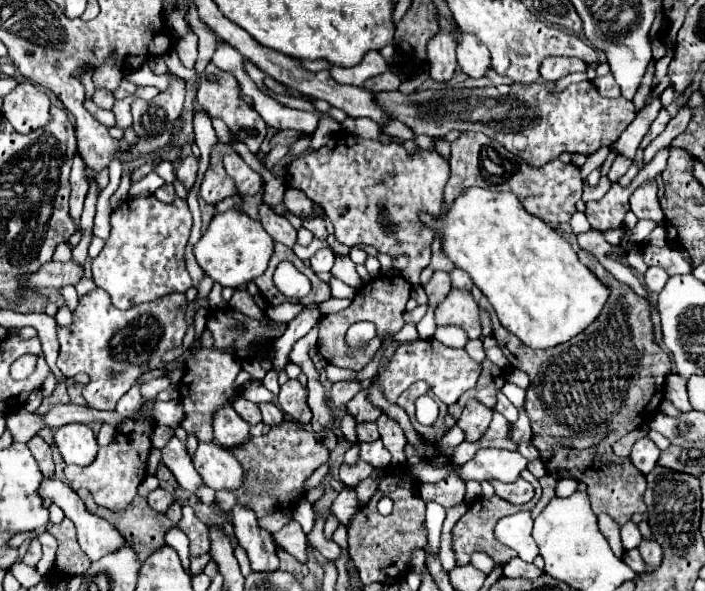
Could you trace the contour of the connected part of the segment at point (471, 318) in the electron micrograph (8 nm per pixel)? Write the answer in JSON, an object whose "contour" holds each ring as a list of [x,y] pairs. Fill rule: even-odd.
{"contour":[[[451,288],[447,298],[437,306],[435,320],[441,326],[455,324],[461,326],[469,338],[481,336],[481,322],[479,322],[479,308],[471,296],[471,292]]]}

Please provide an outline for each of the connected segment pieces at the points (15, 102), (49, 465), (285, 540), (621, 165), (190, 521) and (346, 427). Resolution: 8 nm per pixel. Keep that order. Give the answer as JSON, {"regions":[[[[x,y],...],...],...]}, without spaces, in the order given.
{"regions":[[[[19,82],[3,100],[1,114],[13,124],[19,134],[27,134],[49,124],[49,96],[31,82]]],[[[33,436],[29,442],[27,442],[31,454],[35,456],[35,460],[39,462],[39,468],[43,472],[43,476],[47,478],[53,478],[55,474],[55,464],[53,464],[53,458],[51,458],[51,446],[41,438],[41,436]]],[[[295,520],[285,524],[279,532],[275,532],[275,540],[289,554],[293,554],[301,564],[307,562],[307,538],[305,538],[305,532],[301,530],[301,526]]],[[[617,156],[615,162],[613,162],[613,166],[611,166],[611,170],[609,170],[609,174],[607,174],[607,178],[611,182],[617,182],[629,170],[629,166],[631,166],[631,160],[627,160],[623,156]]],[[[183,506],[183,518],[179,522],[179,528],[189,536],[191,540],[191,554],[203,554],[209,552],[209,530],[207,526],[195,516],[191,506]]],[[[346,414],[341,420],[340,429],[342,437],[352,444],[355,444],[358,441],[355,426],[355,418],[349,414]]]]}

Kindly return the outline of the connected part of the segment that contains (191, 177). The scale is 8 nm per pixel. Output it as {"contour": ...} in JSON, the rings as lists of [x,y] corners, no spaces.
{"contour":[[[189,154],[181,160],[179,168],[177,168],[177,178],[179,182],[185,186],[185,188],[191,188],[195,184],[195,178],[197,178],[197,170],[199,170],[199,160]]]}

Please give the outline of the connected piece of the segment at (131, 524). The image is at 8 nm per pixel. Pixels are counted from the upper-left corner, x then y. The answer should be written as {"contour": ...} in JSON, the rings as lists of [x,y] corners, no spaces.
{"contour":[[[79,490],[77,494],[81,496],[81,500],[85,502],[85,506],[87,506],[87,510],[89,510],[91,514],[97,514],[97,516],[109,520],[109,522],[121,532],[121,536],[125,538],[125,542],[135,548],[135,552],[139,554],[139,560],[141,560],[141,562],[143,562],[145,558],[149,558],[149,554],[153,554],[153,552],[157,552],[159,548],[165,546],[165,532],[169,532],[171,528],[177,528],[177,524],[173,524],[165,514],[153,512],[151,506],[147,504],[147,500],[141,498],[141,496],[135,496],[135,500],[133,500],[125,510],[121,510],[121,512],[111,512],[111,510],[105,510],[105,508],[97,506],[87,490]]]}

